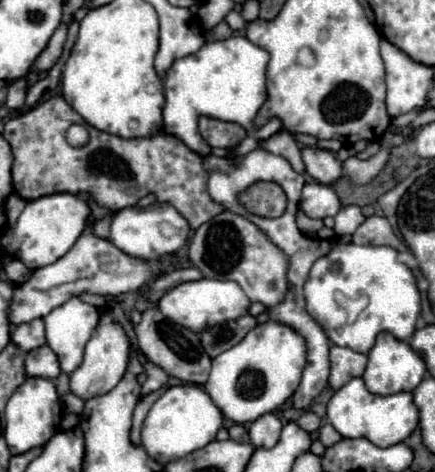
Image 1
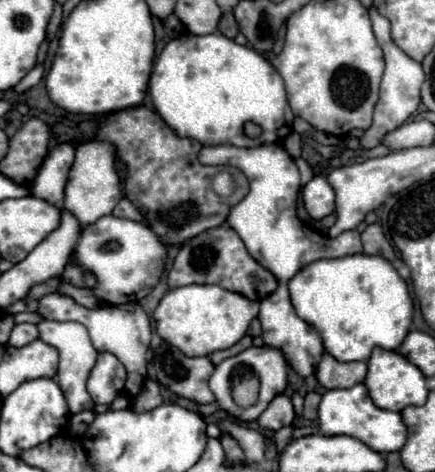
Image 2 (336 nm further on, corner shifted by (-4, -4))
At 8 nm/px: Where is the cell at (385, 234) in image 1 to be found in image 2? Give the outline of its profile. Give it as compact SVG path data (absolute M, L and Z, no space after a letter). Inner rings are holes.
M371 224L363 230L361 234L363 240L363 252L365 254L375 254L375 256L383 256L385 260L395 260L395 250L393 246L387 242L387 238L383 236L383 230L379 224Z

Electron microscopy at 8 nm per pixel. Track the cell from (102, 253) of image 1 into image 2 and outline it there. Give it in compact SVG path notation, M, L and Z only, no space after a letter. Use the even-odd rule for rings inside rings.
M91 140L77 146L77 156L69 172L69 182L65 188L65 206L77 216L81 226L99 220L105 214L111 214L115 204L121 200L121 178L115 168L117 148L105 140Z

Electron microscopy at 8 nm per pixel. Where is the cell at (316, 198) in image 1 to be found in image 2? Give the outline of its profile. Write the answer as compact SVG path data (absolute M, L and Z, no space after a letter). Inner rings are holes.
M313 176L311 182L303 188L303 202L305 210L313 220L321 220L335 210L335 192L329 186L325 176Z

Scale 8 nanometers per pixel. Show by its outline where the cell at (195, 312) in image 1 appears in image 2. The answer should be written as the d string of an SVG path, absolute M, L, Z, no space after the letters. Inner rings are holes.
M189 284L169 290L155 308L153 318L157 334L171 346L179 348L185 356L209 356L237 344L257 314L259 302L245 300L245 296L237 296L235 292L225 292L221 286Z

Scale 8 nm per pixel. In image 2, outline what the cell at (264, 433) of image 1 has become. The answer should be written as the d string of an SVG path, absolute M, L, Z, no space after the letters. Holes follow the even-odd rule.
M279 394L271 400L271 404L267 406L267 410L259 416L259 426L267 428L267 430L279 430L283 426L293 424L295 420L295 410L291 404L291 398L285 394Z

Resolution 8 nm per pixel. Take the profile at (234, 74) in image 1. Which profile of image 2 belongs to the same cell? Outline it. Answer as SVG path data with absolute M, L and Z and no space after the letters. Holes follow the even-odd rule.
M219 32L207 36L181 34L173 38L153 64L149 94L155 110L179 136L195 138L205 146L213 146L213 144L233 144L241 148L259 146L269 142L281 142L293 130L293 112L285 98L285 86L279 72L257 50L249 46L239 46L237 42L225 38ZM245 122L259 124L261 136L247 138L243 130Z

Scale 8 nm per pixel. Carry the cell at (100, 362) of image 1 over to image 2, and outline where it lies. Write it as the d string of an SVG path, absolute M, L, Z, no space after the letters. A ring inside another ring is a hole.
M101 352L95 368L91 370L87 390L95 404L111 404L125 388L125 368L117 356Z

